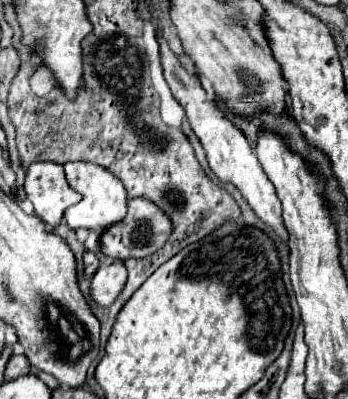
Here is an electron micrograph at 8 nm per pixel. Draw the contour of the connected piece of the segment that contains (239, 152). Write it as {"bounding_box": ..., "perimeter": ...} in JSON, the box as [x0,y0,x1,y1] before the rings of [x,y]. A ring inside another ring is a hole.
{"bounding_box":[158,32,288,242],"perimeter":[[[158,32],[158,44],[160,44],[160,64],[162,64],[162,70],[164,70],[164,78],[174,94],[174,98],[182,104],[182,108],[186,110],[186,118],[194,130],[194,134],[200,138],[204,150],[206,150],[206,156],[208,156],[208,162],[210,162],[210,168],[212,172],[222,180],[222,182],[230,182],[234,184],[242,196],[248,200],[248,204],[252,206],[252,210],[256,212],[256,216],[260,216],[270,228],[274,228],[278,232],[278,236],[286,242],[288,240],[288,234],[284,230],[284,224],[280,222],[280,200],[276,198],[276,192],[274,192],[274,186],[272,182],[268,180],[268,176],[264,174],[250,142],[246,140],[246,136],[230,122],[230,118],[214,104],[208,100],[208,94],[206,90],[202,88],[200,80],[190,74],[180,58],[168,48],[166,40],[162,38],[162,32]]]}

